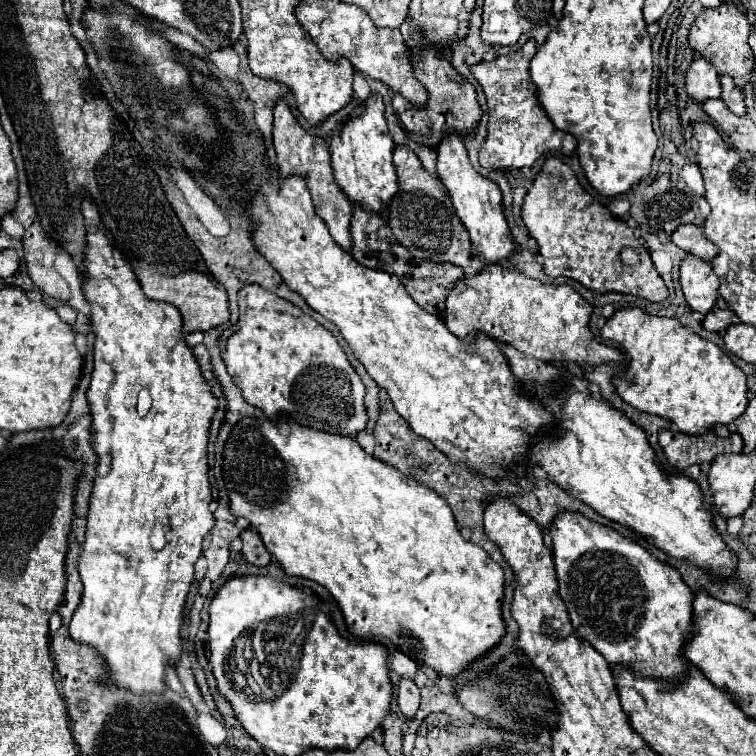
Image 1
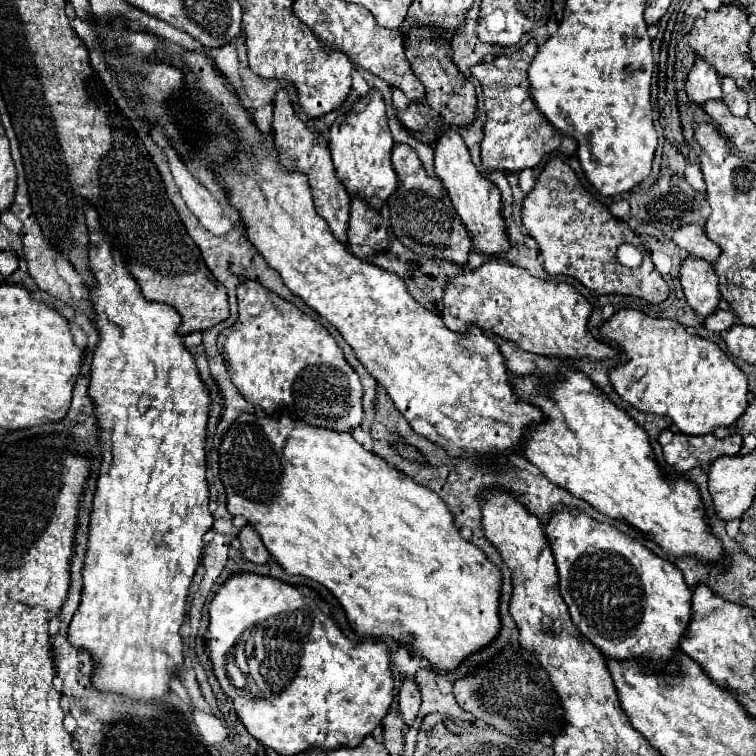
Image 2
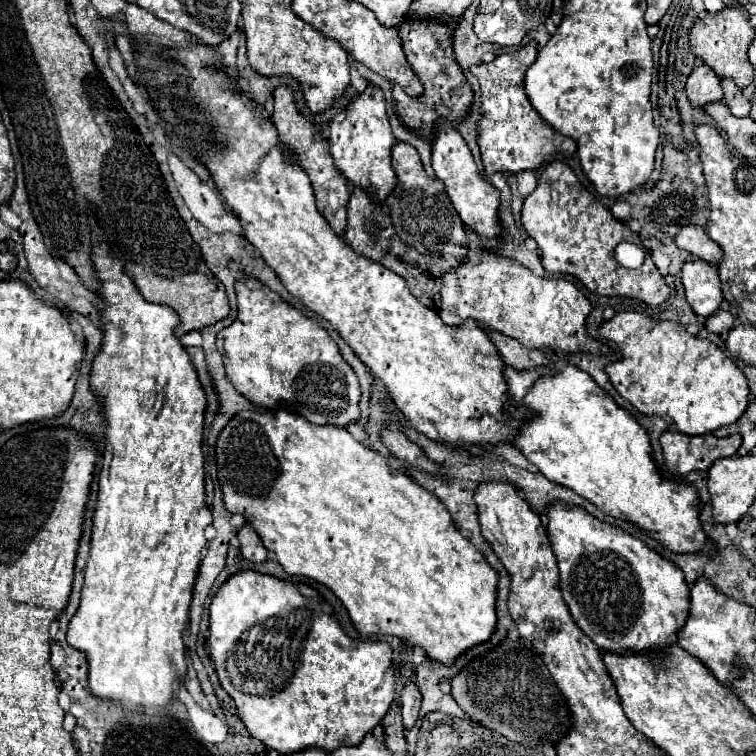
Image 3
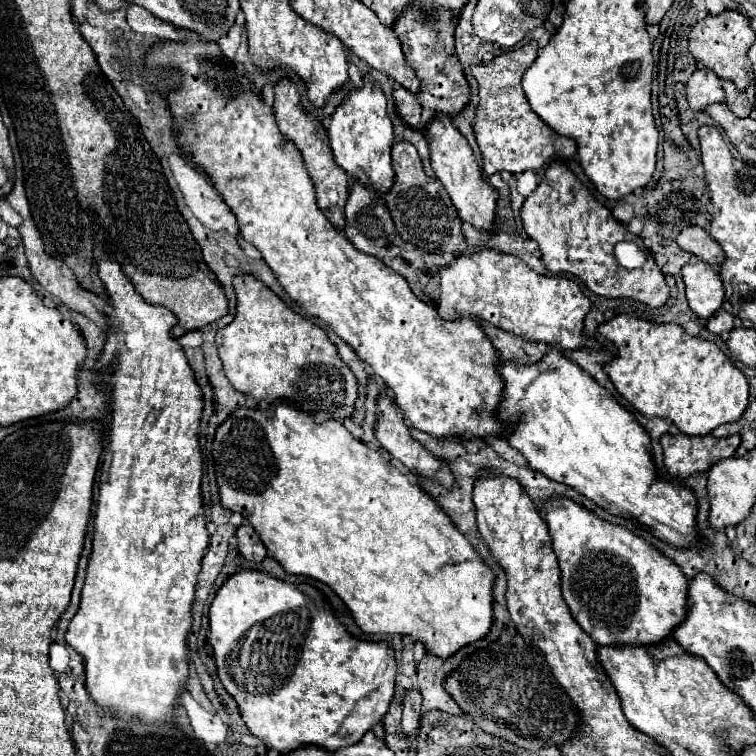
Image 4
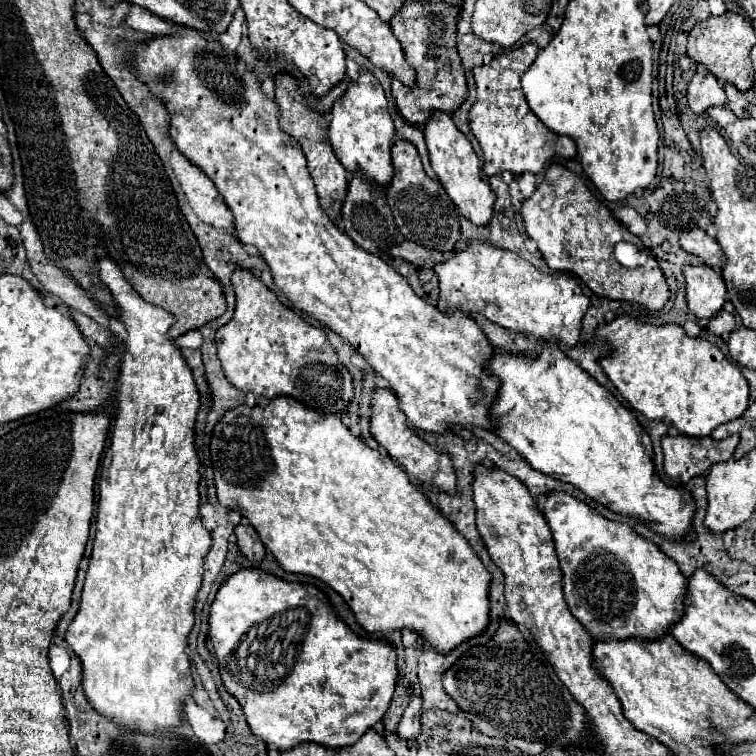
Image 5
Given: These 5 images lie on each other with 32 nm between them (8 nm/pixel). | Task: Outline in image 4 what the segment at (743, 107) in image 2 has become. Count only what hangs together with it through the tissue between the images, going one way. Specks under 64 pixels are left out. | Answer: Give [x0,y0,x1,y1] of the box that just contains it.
[722,80,752,118]

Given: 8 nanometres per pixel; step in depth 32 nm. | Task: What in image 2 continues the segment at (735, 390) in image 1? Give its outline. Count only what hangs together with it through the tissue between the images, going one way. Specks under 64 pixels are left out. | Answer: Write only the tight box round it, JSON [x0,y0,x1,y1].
[600,310,748,434]

